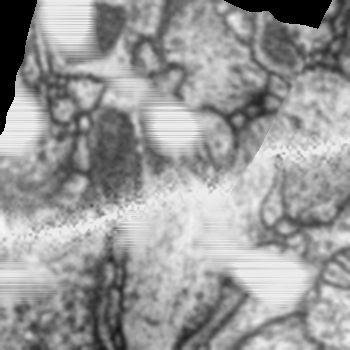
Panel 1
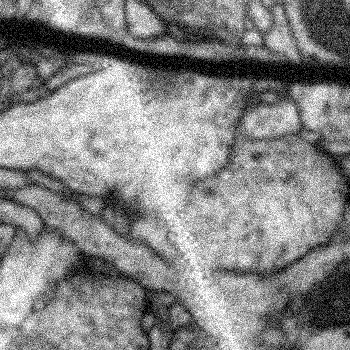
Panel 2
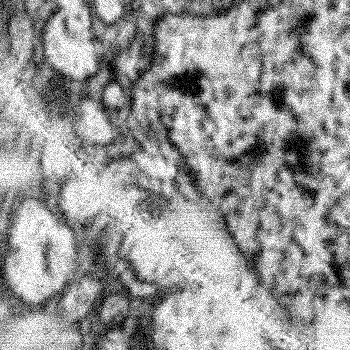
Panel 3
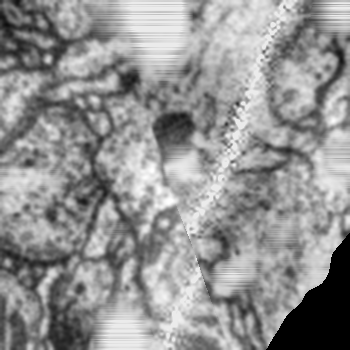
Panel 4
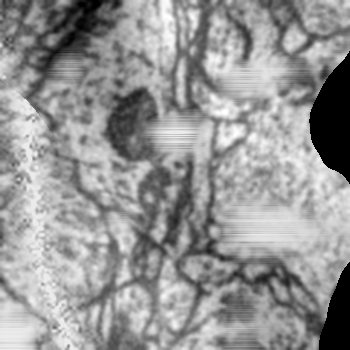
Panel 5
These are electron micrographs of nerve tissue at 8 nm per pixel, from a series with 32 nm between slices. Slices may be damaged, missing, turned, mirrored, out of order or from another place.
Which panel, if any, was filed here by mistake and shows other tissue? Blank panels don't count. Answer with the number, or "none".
3

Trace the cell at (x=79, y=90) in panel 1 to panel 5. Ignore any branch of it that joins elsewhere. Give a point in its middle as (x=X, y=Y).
(x=201, y=266)

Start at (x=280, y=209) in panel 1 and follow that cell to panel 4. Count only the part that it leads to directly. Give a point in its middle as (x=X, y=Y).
(x=99, y=122)

